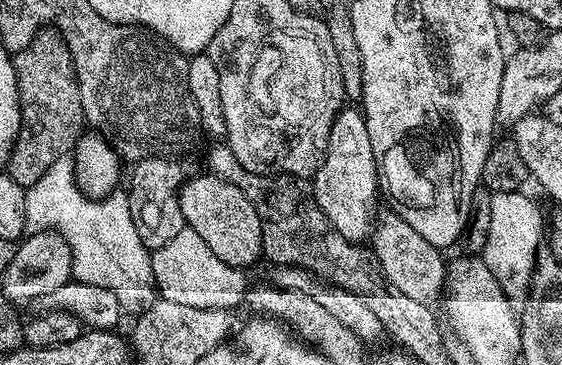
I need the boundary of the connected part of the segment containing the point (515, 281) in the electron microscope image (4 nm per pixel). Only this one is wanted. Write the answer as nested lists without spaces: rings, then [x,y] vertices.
[[[522,191],[493,194],[488,243],[480,254],[488,271],[496,275],[500,287],[514,303],[521,302],[530,290],[530,276],[534,273],[534,262],[540,252],[538,239],[544,235],[544,217],[541,217],[533,199],[524,194]]]

